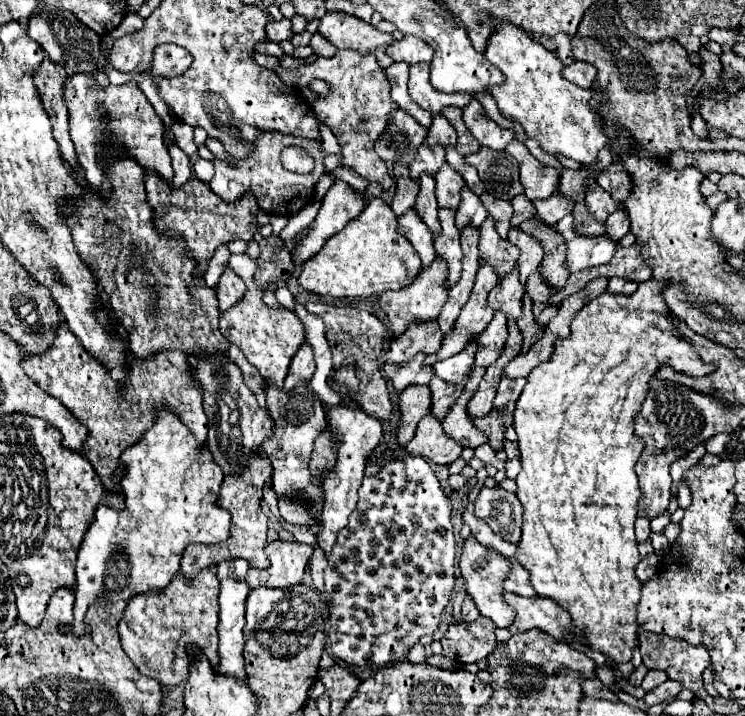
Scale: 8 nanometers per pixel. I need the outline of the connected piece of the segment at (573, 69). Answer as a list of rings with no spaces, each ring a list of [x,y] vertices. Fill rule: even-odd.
[[[575,60],[573,64],[563,68],[563,76],[581,88],[589,88],[593,84],[593,70],[595,70],[595,66]]]

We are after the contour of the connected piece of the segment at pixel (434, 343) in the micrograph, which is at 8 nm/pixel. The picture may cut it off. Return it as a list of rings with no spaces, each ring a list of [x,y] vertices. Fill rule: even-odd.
[[[437,320],[419,322],[419,324],[409,326],[403,334],[391,340],[389,350],[385,352],[383,361],[401,366],[403,362],[411,360],[411,356],[415,356],[419,352],[435,354],[441,348],[441,342],[443,342],[443,332],[439,332]]]

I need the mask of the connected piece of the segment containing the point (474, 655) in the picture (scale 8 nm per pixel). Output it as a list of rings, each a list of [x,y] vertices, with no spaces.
[[[485,616],[477,618],[475,622],[453,624],[441,638],[443,656],[453,658],[461,664],[471,664],[487,658],[495,646],[495,624]]]

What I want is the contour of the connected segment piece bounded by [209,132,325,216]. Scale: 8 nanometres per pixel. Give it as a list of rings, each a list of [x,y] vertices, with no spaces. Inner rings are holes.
[[[263,132],[263,134],[259,134],[259,140],[255,142],[255,146],[257,146],[255,156],[251,156],[249,160],[237,162],[237,166],[229,166],[227,162],[215,158],[215,176],[209,182],[209,188],[219,198],[223,198],[225,202],[237,202],[249,192],[249,194],[255,196],[259,208],[267,214],[291,216],[291,214],[299,212],[303,208],[303,204],[307,204],[307,200],[313,196],[317,180],[323,176],[323,158],[325,158],[325,154],[319,150],[321,144],[315,144],[315,142],[303,140],[303,138],[295,138],[295,136],[279,136],[277,132]],[[287,146],[303,148],[315,160],[313,172],[303,176],[303,174],[295,174],[295,172],[285,170],[281,160],[279,160],[279,154]]]

